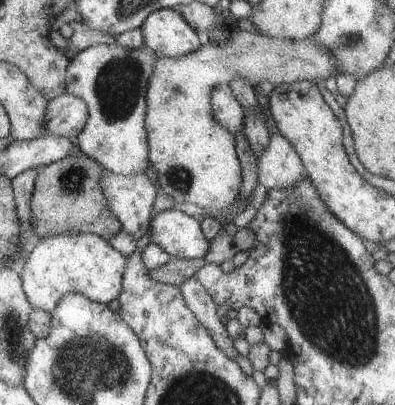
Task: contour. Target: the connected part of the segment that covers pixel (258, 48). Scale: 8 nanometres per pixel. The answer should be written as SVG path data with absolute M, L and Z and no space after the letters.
M231 31L221 43L203 41L201 47L177 57L160 57L155 60L146 93L147 111L145 127L149 146L149 161L158 172L159 186L176 203L191 202L204 209L218 211L228 208L238 196L242 182L241 162L236 152L235 136L230 134L216 119L211 105L211 92L216 87L228 86L235 74L245 74L255 83L270 82L279 85L296 81L326 80L336 76L333 59L327 51L310 39L273 39L260 32Z

